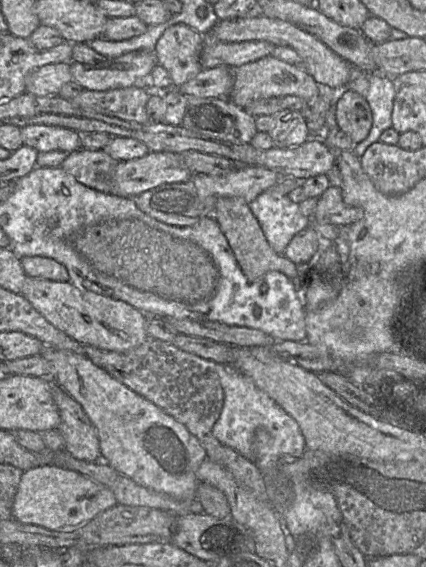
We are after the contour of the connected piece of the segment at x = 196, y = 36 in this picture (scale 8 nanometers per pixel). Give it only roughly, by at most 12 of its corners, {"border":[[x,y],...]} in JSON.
{"border":[[183,23],[156,43],[172,88],[200,72],[203,35]]}

